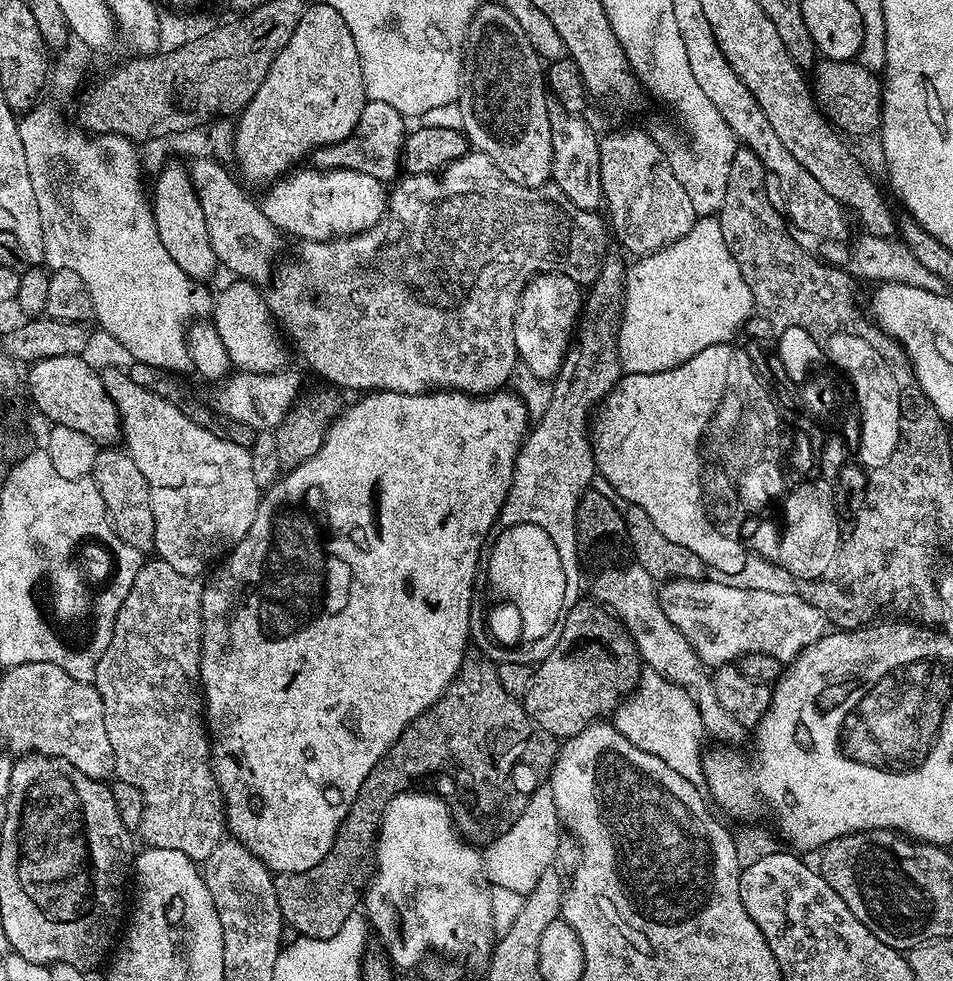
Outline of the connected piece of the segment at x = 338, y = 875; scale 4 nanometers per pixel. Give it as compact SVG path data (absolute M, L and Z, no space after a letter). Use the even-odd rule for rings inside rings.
M473 654L465 655L462 666L458 670L458 674L450 682L450 686L444 692L443 696L440 697L440 700L434 702L434 706L430 706L414 722L410 722L410 726L406 726L404 733L393 742L387 754L377 762L374 766L374 770L370 770L366 782L362 782L362 786L358 790L358 798L354 798L354 802L350 806L346 818L338 826L338 834L330 846L326 858L322 858L322 862L318 862L318 866L310 866L310 870L306 870L305 872L280 874L275 877L276 893L278 894L278 910L282 914L285 925L287 925L291 931L293 928L293 933L295 933L296 936L305 936L306 938L334 938L334 934L338 934L338 930L341 929L342 922L346 922L346 918L350 918L350 914L361 907L364 890L368 887L369 879L374 871L374 853L376 851L376 837L380 830L380 820L384 817L384 811L389 802L395 798L395 796L399 796L400 793L409 791L409 789L415 785L412 784L415 780L424 780L427 776L449 776L449 778L456 783L456 788L450 789L449 792L446 793L446 796L450 801L452 822L456 825L457 832L473 846L487 846L492 840L497 840L499 836L506 834L506 830L510 830L510 826L514 826L514 822L518 822L518 818L522 818L522 810L526 810L526 802L530 802L532 795L542 787L549 777L551 777L552 767L556 765L556 753L558 751L557 741L552 738L532 740L532 732L534 733L532 719L524 713L523 703L521 703L517 697L515 700L515 698L504 689L504 684L500 681L501 669L483 654L475 654L476 656L472 655Z

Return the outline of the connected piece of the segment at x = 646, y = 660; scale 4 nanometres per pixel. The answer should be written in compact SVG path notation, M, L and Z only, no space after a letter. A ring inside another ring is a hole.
M628 562L625 568L608 568L596 576L592 584L591 599L605 607L616 619L622 621L628 633L634 638L636 649L640 651L640 659L651 671L665 676L671 684L677 684L690 694L694 706L698 708L700 722L705 733L721 736L721 741L736 742L740 735L745 735L745 728L734 719L718 702L718 694L714 694L712 677L706 671L706 665L698 658L698 654L682 638L682 632L666 614L660 605L657 581L653 580L642 566Z

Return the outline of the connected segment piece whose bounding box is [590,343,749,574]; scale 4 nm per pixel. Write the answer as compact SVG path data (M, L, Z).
M731 343L706 346L706 350L670 370L621 375L590 420L592 453L599 479L604 479L609 489L616 488L615 495L621 501L624 499L625 505L646 510L650 522L654 522L670 542L678 542L678 546L686 546L686 550L698 554L698 558L702 558L702 562L716 574L738 574L749 558L749 553L744 552L734 537L712 529L713 521L705 512L705 497L697 492L697 437L706 425L708 415L715 412L723 398L733 349Z

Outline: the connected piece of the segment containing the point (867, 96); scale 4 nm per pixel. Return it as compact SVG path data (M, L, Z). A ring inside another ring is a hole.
M821 59L811 69L810 87L817 105L841 133L849 137L879 133L884 85L873 69L862 66L856 60Z

